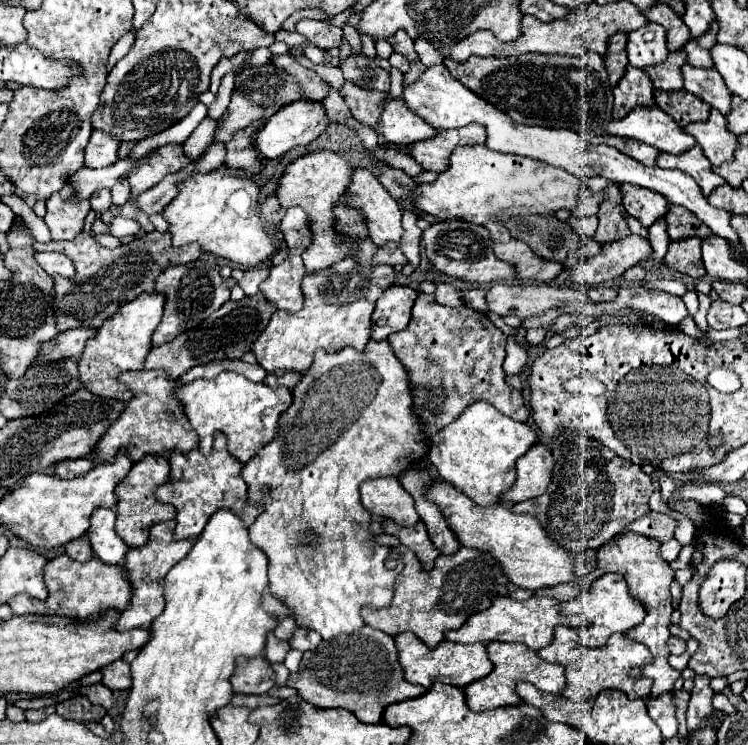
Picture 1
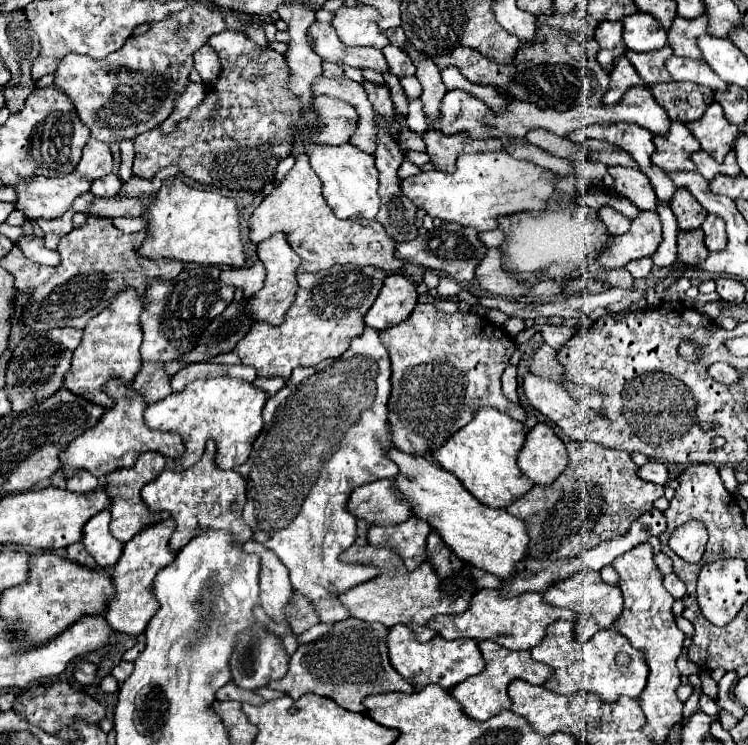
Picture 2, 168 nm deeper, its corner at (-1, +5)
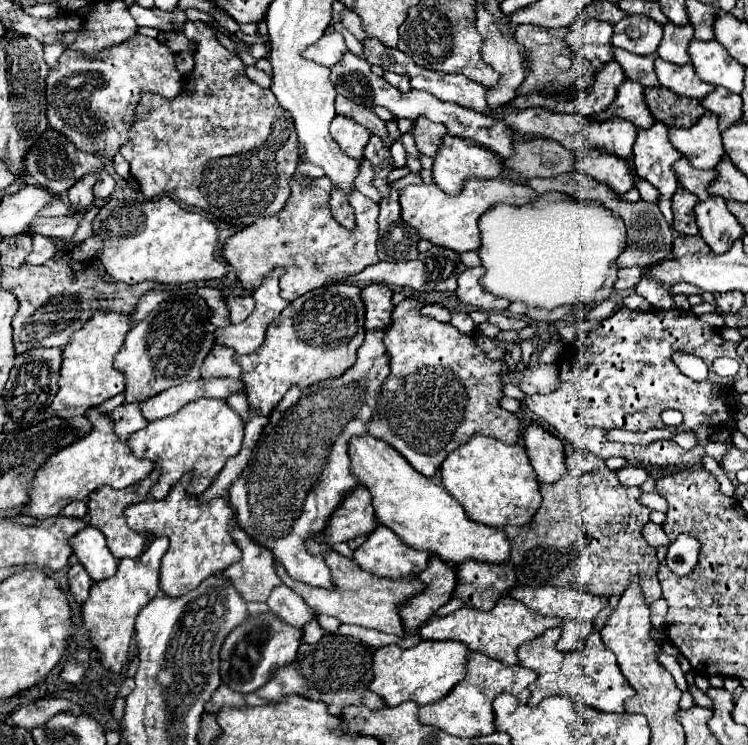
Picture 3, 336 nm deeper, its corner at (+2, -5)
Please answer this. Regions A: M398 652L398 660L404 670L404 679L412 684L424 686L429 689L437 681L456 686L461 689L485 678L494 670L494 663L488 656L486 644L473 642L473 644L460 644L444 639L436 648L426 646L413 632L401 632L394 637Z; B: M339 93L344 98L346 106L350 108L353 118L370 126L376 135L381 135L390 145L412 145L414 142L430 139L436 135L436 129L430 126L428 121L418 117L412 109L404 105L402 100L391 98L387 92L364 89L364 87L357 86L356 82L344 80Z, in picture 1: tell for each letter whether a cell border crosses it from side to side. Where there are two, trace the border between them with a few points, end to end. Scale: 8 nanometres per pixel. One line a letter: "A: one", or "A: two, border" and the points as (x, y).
A: one
B: two, border (389, 98), (380, 105), (378, 118), (370, 126)

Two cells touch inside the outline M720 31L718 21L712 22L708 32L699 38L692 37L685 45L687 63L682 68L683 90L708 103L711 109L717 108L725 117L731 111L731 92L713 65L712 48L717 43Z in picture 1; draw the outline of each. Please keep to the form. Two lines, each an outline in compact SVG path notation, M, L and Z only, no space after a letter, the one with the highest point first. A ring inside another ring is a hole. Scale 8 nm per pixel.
M718 21L712 22L708 32L699 38L692 37L685 45L687 64L697 68L713 68L712 48L717 43L717 34L720 31Z
M685 64L682 68L683 90L708 103L711 109L717 108L725 117L731 111L731 92L725 86L720 72L713 68L697 68Z

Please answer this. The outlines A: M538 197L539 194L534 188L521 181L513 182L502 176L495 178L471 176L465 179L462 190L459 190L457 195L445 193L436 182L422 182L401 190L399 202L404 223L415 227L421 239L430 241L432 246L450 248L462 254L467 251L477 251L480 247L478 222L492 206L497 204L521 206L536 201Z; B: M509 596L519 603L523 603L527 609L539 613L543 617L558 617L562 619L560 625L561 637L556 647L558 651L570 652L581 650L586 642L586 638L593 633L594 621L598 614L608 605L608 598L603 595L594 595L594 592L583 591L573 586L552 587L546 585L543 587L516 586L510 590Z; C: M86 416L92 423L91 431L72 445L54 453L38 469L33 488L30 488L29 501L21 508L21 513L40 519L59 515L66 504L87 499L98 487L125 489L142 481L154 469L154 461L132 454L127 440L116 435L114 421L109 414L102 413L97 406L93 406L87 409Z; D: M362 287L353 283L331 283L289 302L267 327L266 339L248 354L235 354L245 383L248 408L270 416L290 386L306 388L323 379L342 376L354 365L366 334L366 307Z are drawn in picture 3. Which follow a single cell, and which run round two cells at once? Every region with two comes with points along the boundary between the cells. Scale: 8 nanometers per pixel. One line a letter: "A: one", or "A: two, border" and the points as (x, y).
A: one
B: one
C: one
D: one

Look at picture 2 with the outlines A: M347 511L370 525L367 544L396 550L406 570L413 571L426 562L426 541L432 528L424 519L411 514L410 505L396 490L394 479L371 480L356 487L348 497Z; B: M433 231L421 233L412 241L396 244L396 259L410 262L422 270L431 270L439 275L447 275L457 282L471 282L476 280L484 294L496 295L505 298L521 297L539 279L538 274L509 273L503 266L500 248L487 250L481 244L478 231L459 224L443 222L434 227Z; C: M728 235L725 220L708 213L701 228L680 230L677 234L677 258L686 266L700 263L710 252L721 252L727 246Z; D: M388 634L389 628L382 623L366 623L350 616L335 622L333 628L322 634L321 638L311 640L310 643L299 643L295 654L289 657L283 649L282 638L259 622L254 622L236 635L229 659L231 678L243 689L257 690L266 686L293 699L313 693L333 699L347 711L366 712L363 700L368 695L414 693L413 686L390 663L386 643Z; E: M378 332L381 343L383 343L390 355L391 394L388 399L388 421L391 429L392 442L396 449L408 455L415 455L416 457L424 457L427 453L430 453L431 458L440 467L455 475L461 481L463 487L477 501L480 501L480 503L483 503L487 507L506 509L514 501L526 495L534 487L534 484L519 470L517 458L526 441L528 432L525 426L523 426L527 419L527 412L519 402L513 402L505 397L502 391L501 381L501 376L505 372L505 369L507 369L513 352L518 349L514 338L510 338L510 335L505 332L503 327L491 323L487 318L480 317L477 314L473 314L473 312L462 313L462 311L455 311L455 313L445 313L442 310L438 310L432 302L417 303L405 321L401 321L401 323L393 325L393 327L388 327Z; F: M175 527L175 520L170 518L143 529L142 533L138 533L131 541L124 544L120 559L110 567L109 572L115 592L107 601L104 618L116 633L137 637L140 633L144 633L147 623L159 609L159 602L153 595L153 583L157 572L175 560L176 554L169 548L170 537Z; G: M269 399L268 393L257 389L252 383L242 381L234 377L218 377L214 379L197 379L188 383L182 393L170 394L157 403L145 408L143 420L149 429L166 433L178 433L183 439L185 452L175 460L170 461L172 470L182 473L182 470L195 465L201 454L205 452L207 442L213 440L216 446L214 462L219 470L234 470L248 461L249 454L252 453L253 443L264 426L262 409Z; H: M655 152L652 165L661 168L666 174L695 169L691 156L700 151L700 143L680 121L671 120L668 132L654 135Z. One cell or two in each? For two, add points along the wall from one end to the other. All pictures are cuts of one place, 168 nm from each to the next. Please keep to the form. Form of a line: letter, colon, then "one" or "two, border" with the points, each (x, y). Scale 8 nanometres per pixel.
A: two, border (412, 516), (407, 517), (401, 522), (397, 521), (394, 524), (372, 524), (370, 526)
B: two, border (487, 250), (474, 268), (475, 279)
C: two, border (699, 228), (703, 232), (704, 244), (710, 251)
D: two, border (290, 657), (288, 669), (284, 675), (281, 678), (271, 680), (266, 686)
E: two, border (523, 423), (492, 406), (482, 406), (468, 422), (431, 454)
F: one
G: one
H: one

